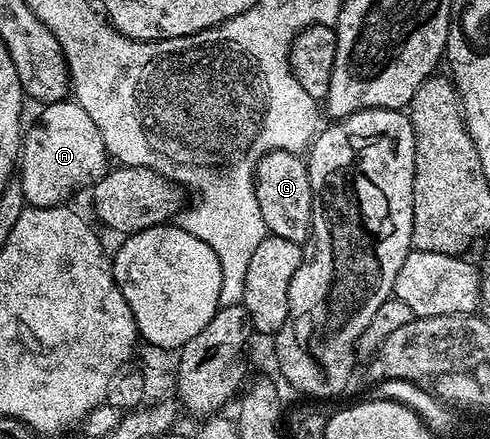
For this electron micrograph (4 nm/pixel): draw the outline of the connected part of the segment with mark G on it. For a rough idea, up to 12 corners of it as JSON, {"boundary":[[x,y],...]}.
{"boundary":[[267,152],[256,193],[269,233],[301,246],[312,232],[303,155]]}

